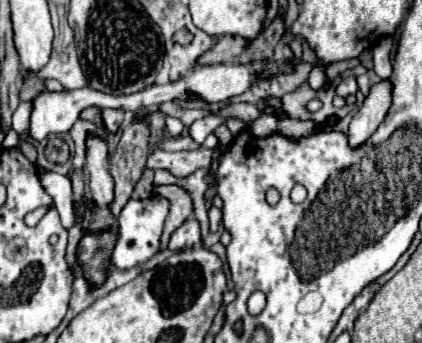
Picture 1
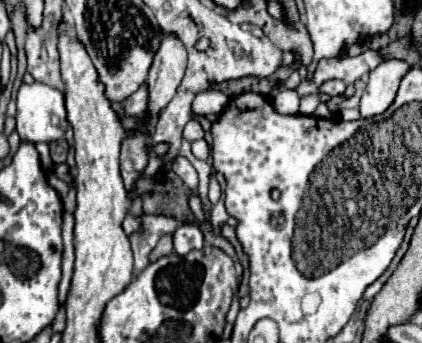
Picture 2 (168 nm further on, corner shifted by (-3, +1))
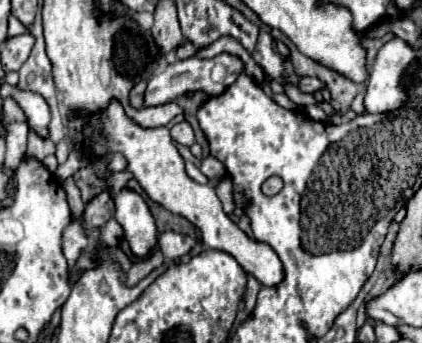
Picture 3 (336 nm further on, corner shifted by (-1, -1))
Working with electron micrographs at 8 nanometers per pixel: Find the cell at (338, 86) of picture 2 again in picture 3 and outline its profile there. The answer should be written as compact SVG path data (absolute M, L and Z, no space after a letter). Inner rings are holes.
M301 78L301 80L299 80L299 88L301 88L303 92L313 94L313 92L317 92L317 90L323 90L325 84L323 84L319 78Z

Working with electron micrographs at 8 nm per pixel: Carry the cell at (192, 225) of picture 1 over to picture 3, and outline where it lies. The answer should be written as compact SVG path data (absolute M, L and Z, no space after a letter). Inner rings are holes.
M173 230L163 232L161 238L159 238L159 250L169 260L177 260L177 258L189 254L195 246L197 246L197 240L195 238L191 238L187 234L173 232Z

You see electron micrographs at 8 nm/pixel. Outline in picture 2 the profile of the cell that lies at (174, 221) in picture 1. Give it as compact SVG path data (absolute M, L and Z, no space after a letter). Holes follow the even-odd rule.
M163 236L163 238L157 242L157 246L153 248L153 252L149 254L149 262L159 260L161 256L169 256L171 252L173 252L173 240L171 240L171 236Z

